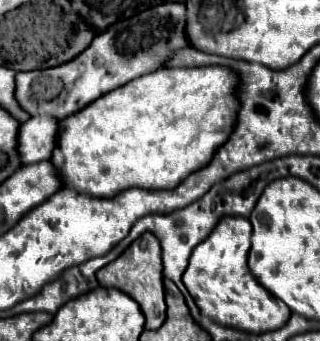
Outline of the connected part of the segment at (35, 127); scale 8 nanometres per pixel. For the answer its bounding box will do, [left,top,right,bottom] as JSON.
[16,116,58,166]

